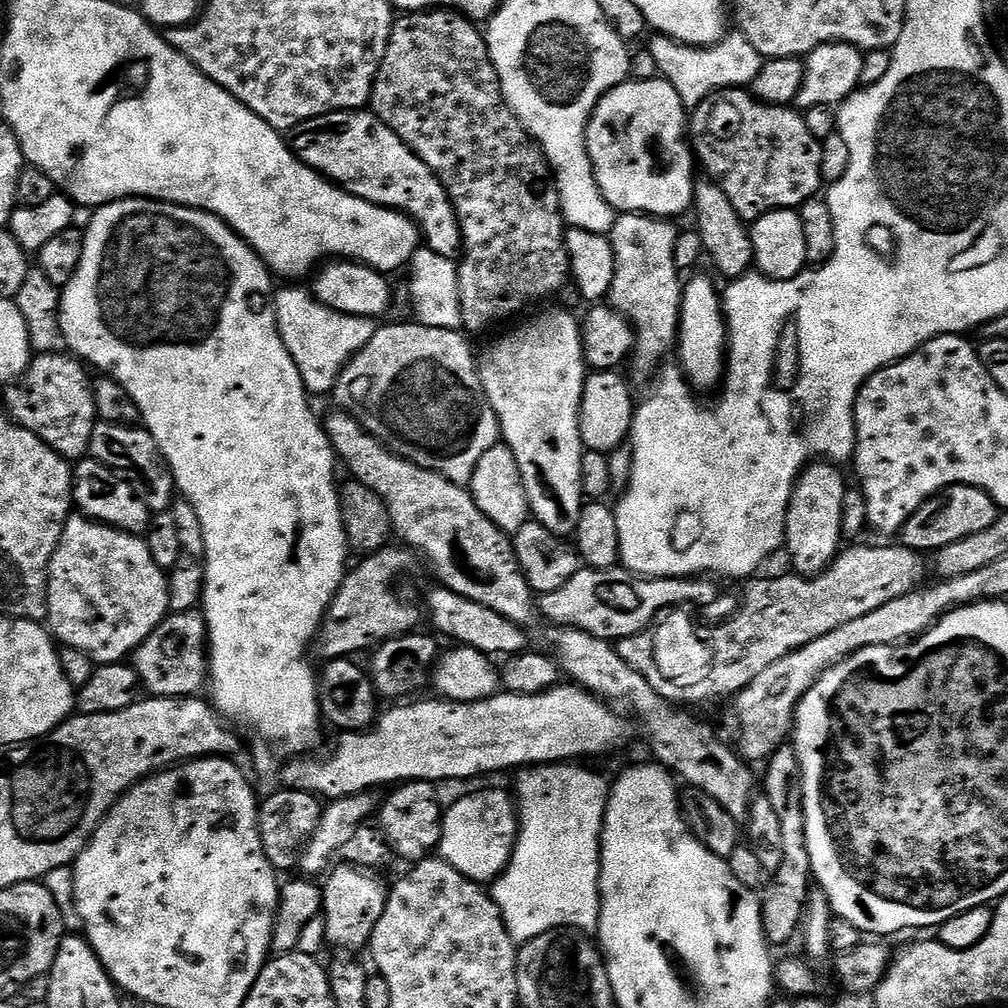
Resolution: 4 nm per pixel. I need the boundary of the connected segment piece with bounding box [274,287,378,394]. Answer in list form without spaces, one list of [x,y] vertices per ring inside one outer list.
[[[277,287],[274,303],[278,334],[286,350],[290,350],[290,358],[294,358],[304,389],[309,394],[331,393],[340,372],[362,350],[362,346],[370,342],[378,327],[375,319],[330,310],[309,289],[307,292],[304,288]]]

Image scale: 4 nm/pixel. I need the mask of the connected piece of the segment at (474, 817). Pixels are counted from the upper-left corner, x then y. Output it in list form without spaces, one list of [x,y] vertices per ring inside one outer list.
[[[492,788],[489,792],[472,792],[452,805],[447,805],[438,852],[443,860],[466,878],[477,882],[492,882],[511,863],[521,827],[517,801],[509,796]]]

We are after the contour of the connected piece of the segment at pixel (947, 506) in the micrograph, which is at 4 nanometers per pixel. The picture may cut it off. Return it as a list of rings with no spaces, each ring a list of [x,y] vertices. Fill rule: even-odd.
[[[953,484],[937,496],[932,496],[912,515],[898,533],[899,543],[921,554],[935,553],[937,548],[950,546],[950,542],[962,542],[970,534],[990,530],[1000,517],[1001,509],[981,488],[969,484]]]

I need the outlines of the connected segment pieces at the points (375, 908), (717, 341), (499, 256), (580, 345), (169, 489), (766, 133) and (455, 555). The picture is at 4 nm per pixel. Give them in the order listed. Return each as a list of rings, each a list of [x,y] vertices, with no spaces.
[[[340,862],[327,873],[323,881],[324,906],[322,915],[326,918],[326,934],[328,944],[340,949],[344,954],[360,954],[372,943],[374,926],[378,926],[378,918],[382,918],[382,910],[386,910],[386,902],[390,891],[389,885],[379,880],[372,870],[355,868],[353,864]]]
[[[696,276],[683,285],[684,299],[680,302],[680,330],[678,333],[678,356],[681,367],[693,389],[715,389],[726,375],[726,349],[728,325],[724,318],[722,292],[712,280]]]
[[[425,10],[423,12],[405,12],[397,15],[392,21],[392,33],[386,46],[386,54],[382,58],[382,66],[376,75],[376,81],[372,87],[372,99],[370,101],[371,111],[376,117],[422,162],[426,162],[429,170],[442,182],[442,186],[448,191],[448,197],[456,210],[456,217],[460,222],[460,229],[464,235],[464,246],[462,259],[458,264],[460,274],[460,309],[464,318],[463,327],[472,332],[484,332],[495,320],[504,320],[507,316],[516,316],[523,308],[531,304],[540,304],[543,300],[555,297],[569,283],[570,269],[568,266],[568,251],[564,248],[564,237],[566,235],[566,221],[564,211],[560,205],[560,190],[554,186],[554,176],[550,171],[550,165],[539,144],[533,140],[532,135],[524,128],[523,122],[512,112],[511,106],[504,101],[504,92],[500,88],[498,70],[488,53],[488,41],[485,33],[480,32],[475,23],[466,16],[461,16],[455,10]]]
[[[559,310],[560,312],[544,312],[541,316],[536,316],[533,320],[528,320],[525,324],[517,326],[513,332],[505,334],[501,340],[496,340],[488,348],[488,353],[478,360],[480,370],[480,381],[482,382],[482,390],[486,390],[486,398],[490,402],[490,406],[494,410],[494,414],[500,423],[500,435],[503,443],[507,444],[509,450],[514,454],[514,458],[518,458],[518,470],[522,474],[522,480],[526,486],[528,494],[528,507],[531,515],[542,526],[546,526],[546,530],[550,530],[554,534],[565,538],[571,537],[576,531],[578,522],[580,521],[580,511],[584,508],[586,497],[580,479],[582,478],[582,458],[586,451],[582,438],[580,437],[580,403],[582,402],[582,390],[584,389],[584,378],[586,375],[586,365],[584,362],[584,333],[582,324],[579,319],[576,320],[571,311]]]
[[[98,422],[94,426],[94,434],[90,438],[88,451],[91,459],[102,462],[102,466],[112,468],[125,476],[142,498],[142,502],[146,502],[149,512],[155,514],[171,509],[178,496],[176,479],[172,477],[172,471],[158,442],[154,442],[147,428]]]
[[[747,87],[723,88],[699,101],[690,116],[690,144],[699,167],[701,164],[712,175],[709,177],[719,183],[726,198],[734,202],[734,210],[746,222],[755,222],[758,217],[778,208],[799,209],[819,193],[816,191],[822,185],[821,141],[810,134],[803,115],[792,106],[765,104]]]
[[[343,410],[333,413],[329,420],[323,421],[323,425],[343,467],[345,464],[352,471],[351,479],[362,482],[362,486],[370,486],[370,490],[377,492],[382,502],[386,502],[395,535],[399,539],[401,536],[405,540],[401,541],[417,553],[424,552],[425,558],[432,563],[432,568],[440,579],[437,581],[443,587],[453,588],[458,594],[474,602],[482,602],[482,606],[490,606],[490,610],[498,610],[498,614],[510,618],[510,622],[515,624],[529,626],[528,624],[538,620],[538,600],[524,577],[524,570],[512,545],[512,536],[494,526],[494,522],[490,522],[490,518],[486,518],[486,514],[478,510],[471,491],[467,487],[450,482],[434,470],[426,470],[414,462],[396,456],[382,441],[375,440],[355,416],[350,416]]]

